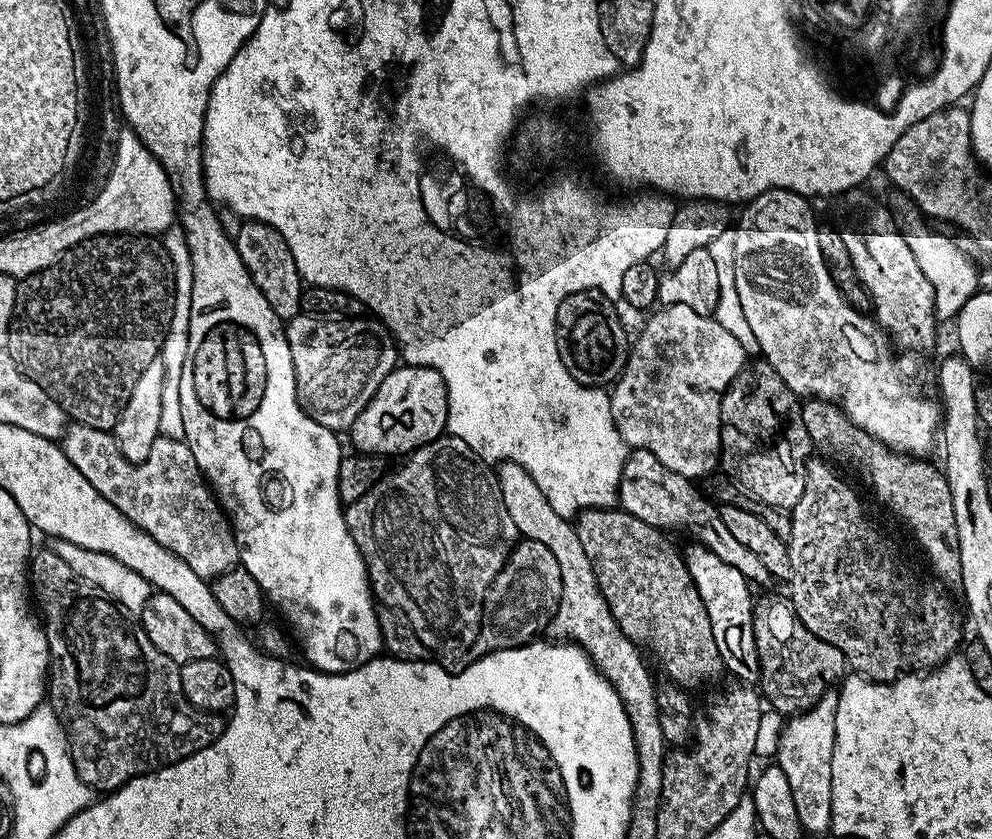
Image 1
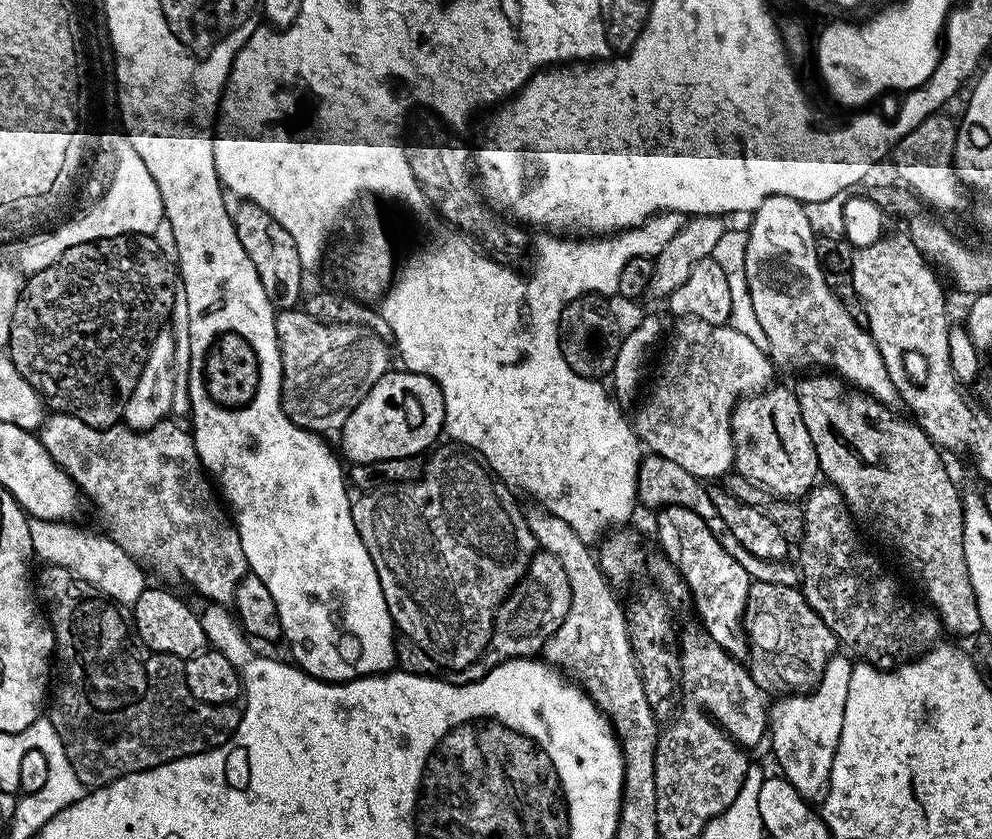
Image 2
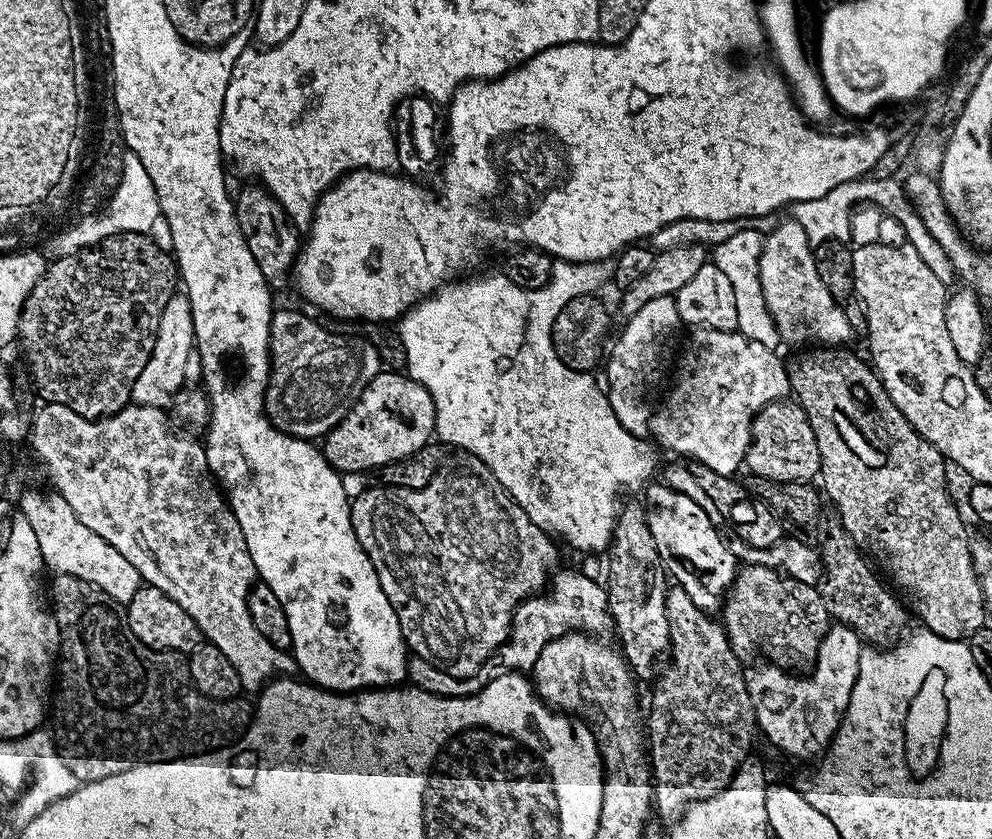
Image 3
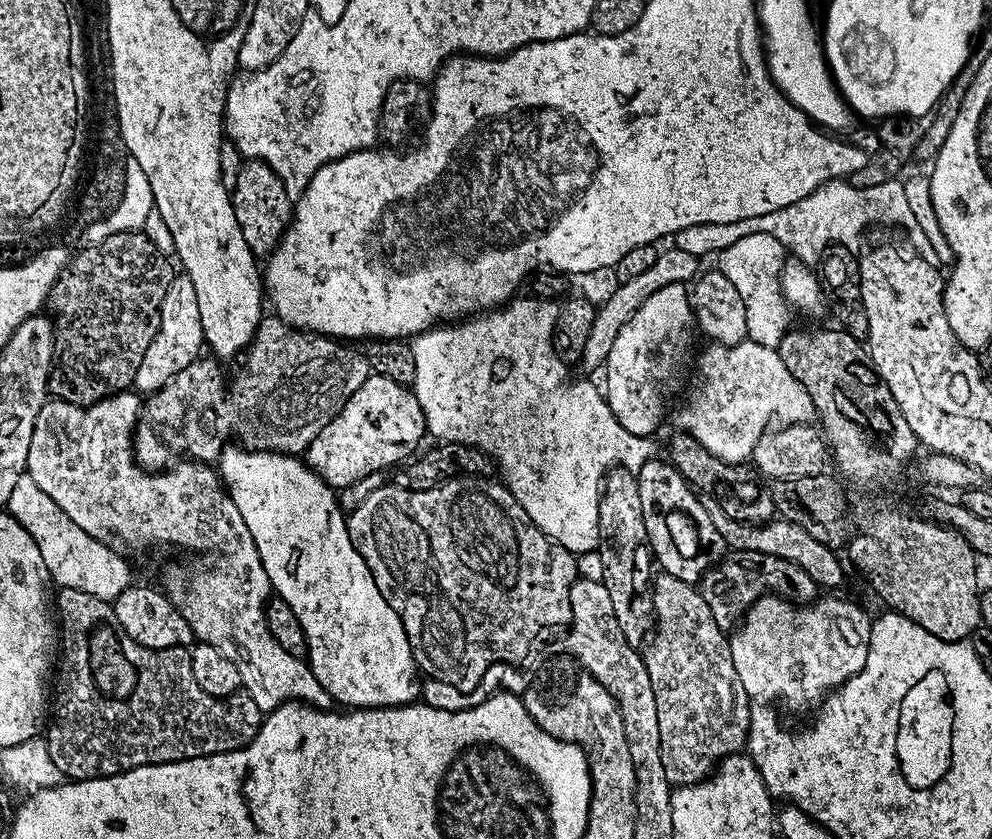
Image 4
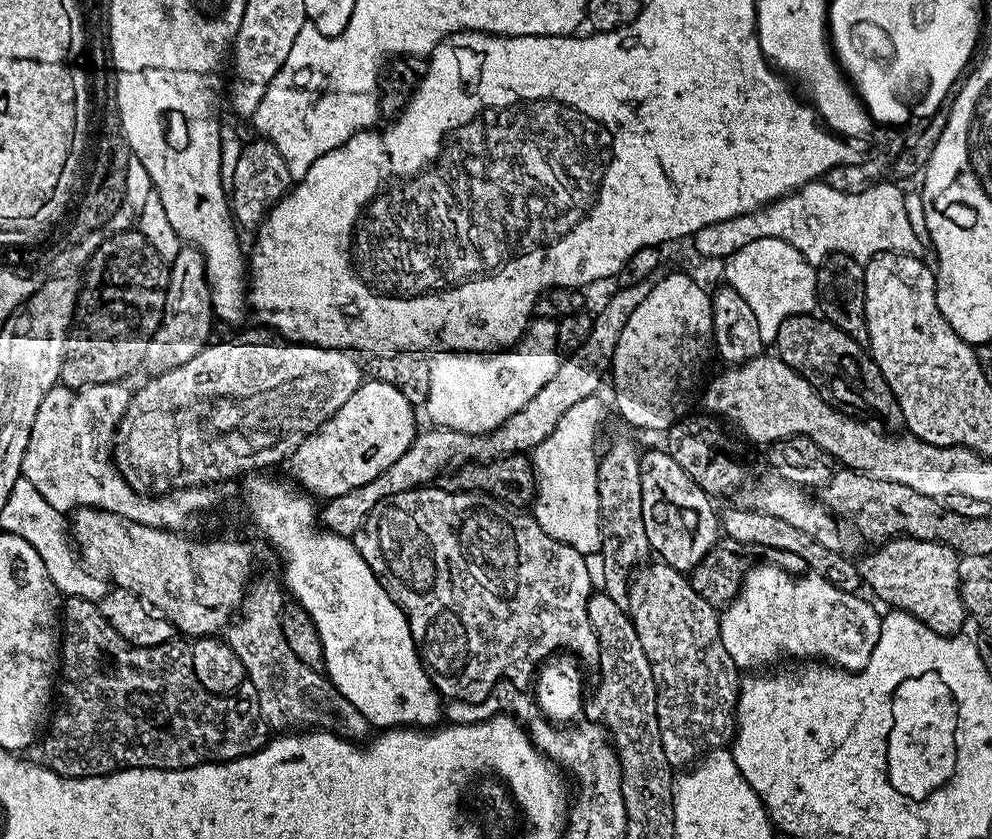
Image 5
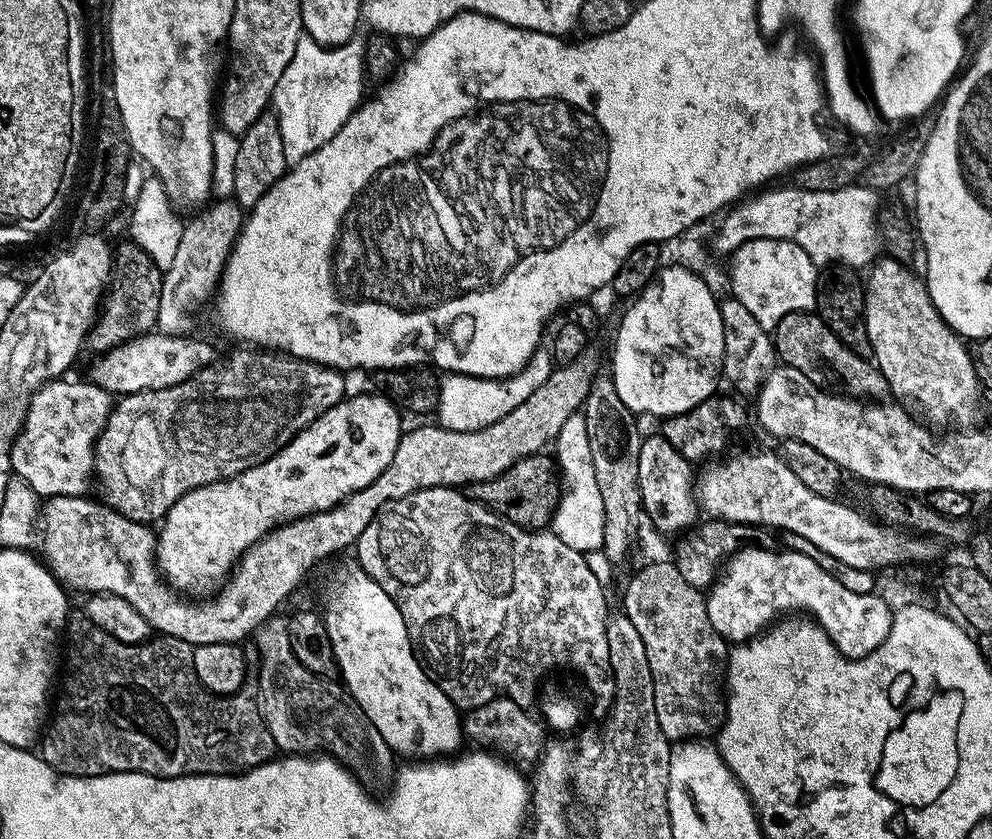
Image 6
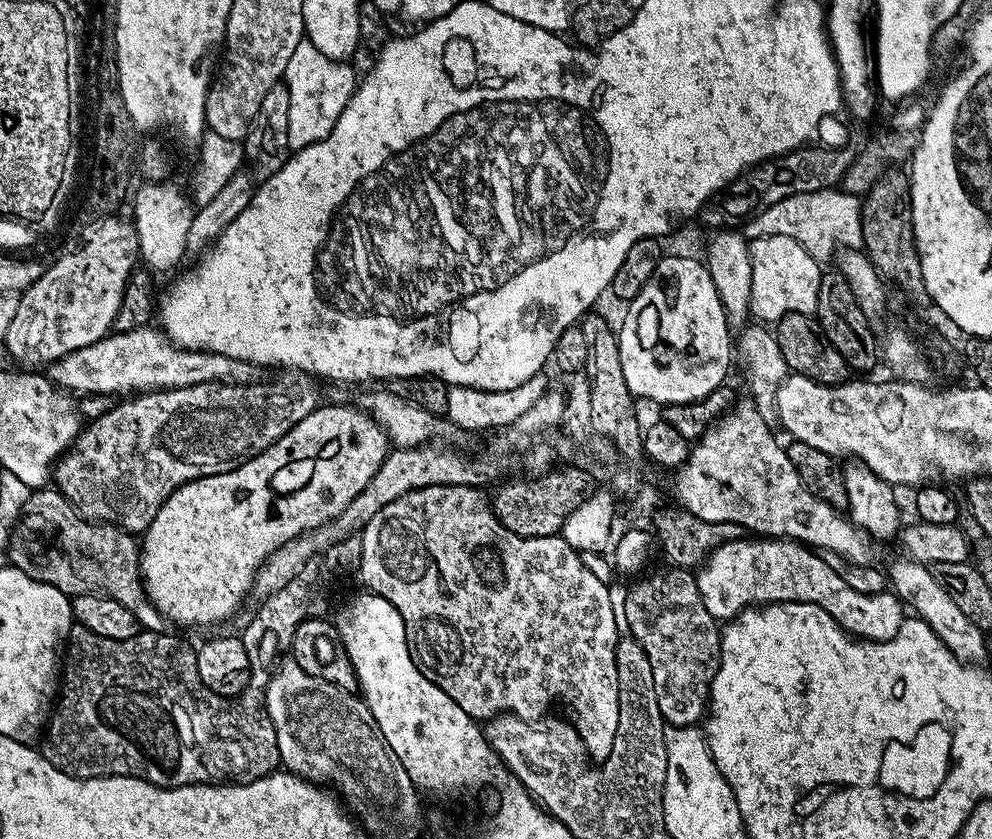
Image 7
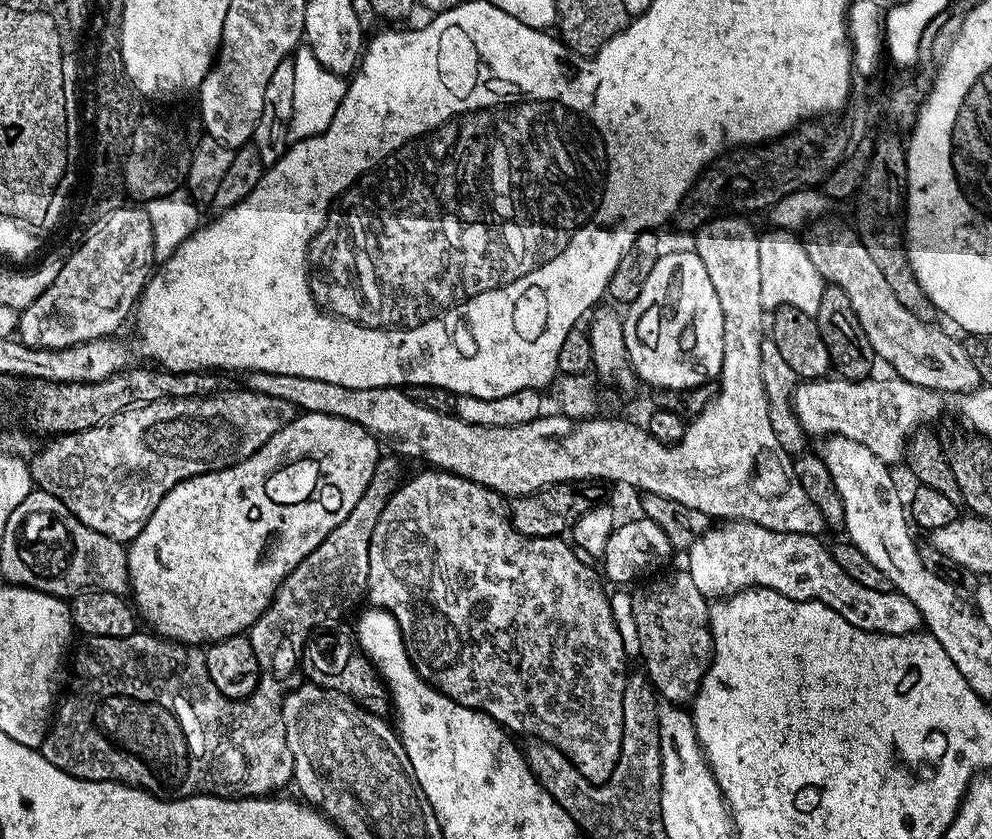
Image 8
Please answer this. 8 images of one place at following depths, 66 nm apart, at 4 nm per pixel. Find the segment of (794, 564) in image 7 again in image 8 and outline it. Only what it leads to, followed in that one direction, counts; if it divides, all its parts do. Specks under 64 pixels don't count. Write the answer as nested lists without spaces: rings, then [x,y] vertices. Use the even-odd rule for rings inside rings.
[[[725,520],[706,529],[704,533],[688,548],[686,570],[690,578],[694,578],[694,586],[702,590],[709,598],[727,598],[734,592],[742,592],[745,588],[769,588],[778,590],[778,594],[786,594],[786,598],[795,600],[817,600],[830,606],[846,622],[858,626],[867,632],[880,632],[883,636],[907,636],[921,631],[922,619],[918,606],[910,602],[901,592],[891,590],[867,589],[860,585],[839,566],[829,545],[820,541],[819,535],[807,536],[793,532],[766,530],[766,526],[758,526],[745,520]]]

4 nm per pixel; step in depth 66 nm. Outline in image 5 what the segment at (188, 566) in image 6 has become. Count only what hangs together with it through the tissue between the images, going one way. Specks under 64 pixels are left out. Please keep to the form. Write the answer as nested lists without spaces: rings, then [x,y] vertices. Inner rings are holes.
[[[365,379],[358,386],[358,390],[350,394],[346,406],[342,406],[342,410],[335,412],[318,431],[310,434],[302,442],[302,446],[298,446],[298,450],[292,452],[286,464],[286,467],[292,471],[291,479],[305,493],[316,498],[319,496],[331,498],[346,494],[347,491],[373,482],[374,478],[378,478],[388,466],[393,466],[394,462],[410,449],[418,433],[416,414],[418,414],[417,409],[394,386],[387,385],[386,382]]]

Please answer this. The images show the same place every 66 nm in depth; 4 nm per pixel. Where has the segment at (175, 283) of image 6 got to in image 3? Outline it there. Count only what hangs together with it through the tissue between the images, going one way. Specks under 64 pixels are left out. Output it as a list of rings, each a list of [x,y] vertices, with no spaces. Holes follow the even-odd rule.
[[[173,294],[170,302],[166,302],[166,310],[162,310],[154,350],[146,366],[142,366],[138,382],[134,382],[132,387],[132,400],[135,403],[162,409],[167,409],[173,403],[176,393],[185,387],[184,375],[188,372],[188,359],[193,359],[194,356],[195,338],[192,311],[187,295]]]

